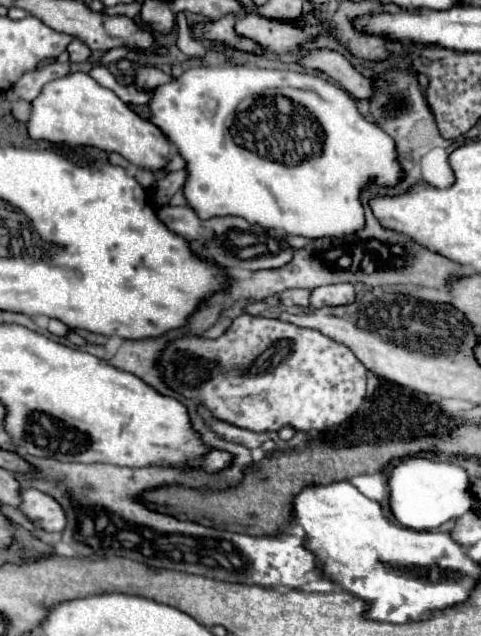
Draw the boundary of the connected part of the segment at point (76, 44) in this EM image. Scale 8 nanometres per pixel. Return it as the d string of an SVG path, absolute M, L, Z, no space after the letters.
M73 40L67 46L67 50L69 50L69 56L71 56L71 62L85 62L91 56L91 48L81 40Z

